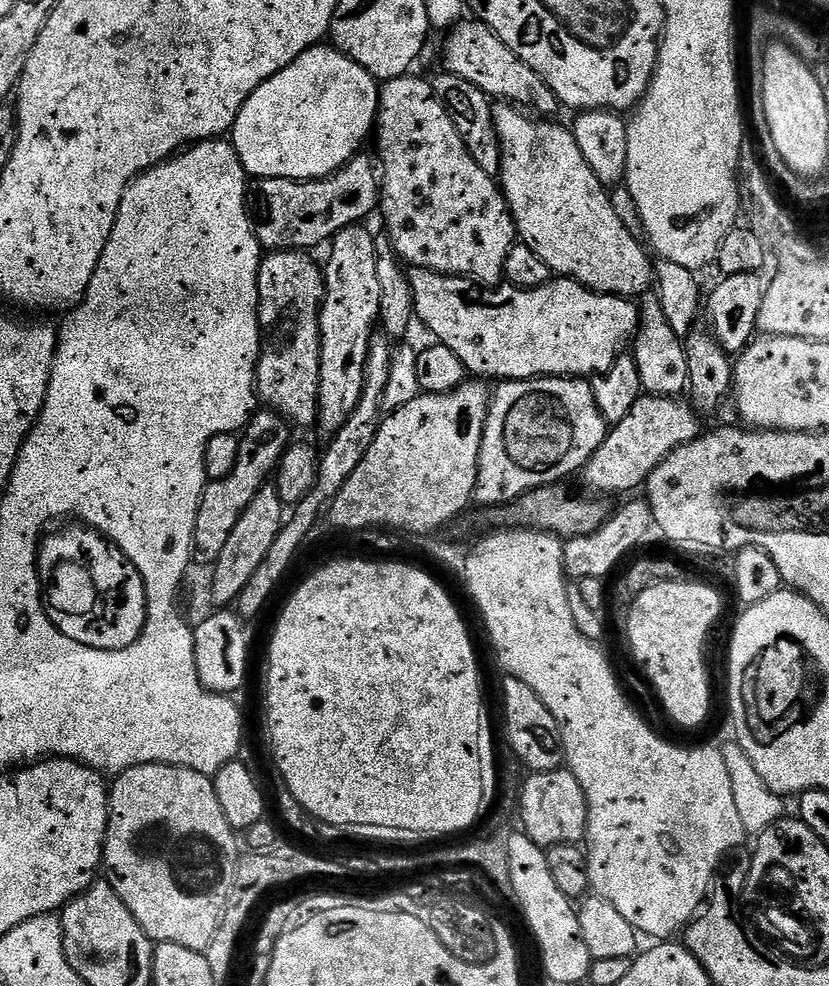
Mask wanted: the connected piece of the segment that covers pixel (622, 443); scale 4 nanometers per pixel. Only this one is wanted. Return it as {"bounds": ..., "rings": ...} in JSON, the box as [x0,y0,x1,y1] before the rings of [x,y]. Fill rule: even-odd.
{"bounds":[582,394,702,496],"rings":[[[642,394],[634,402],[634,410],[622,418],[622,422],[611,425],[602,446],[594,450],[582,469],[585,489],[596,494],[609,492],[620,496],[623,492],[643,489],[650,474],[674,450],[694,442],[702,434],[701,417],[687,399],[675,396],[650,396]]]}

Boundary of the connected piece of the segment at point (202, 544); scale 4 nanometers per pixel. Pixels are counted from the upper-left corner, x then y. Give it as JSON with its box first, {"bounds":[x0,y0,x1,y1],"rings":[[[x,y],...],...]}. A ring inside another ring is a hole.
{"bounds":[192,410,290,566],"rings":[[[271,410],[257,411],[240,436],[238,462],[234,462],[234,470],[230,470],[226,478],[204,485],[202,502],[198,506],[198,518],[194,522],[192,543],[192,558],[197,565],[200,563],[211,566],[216,563],[218,554],[222,554],[234,526],[238,526],[238,518],[242,518],[246,506],[254,502],[254,494],[261,492],[275,473],[284,449],[290,443],[288,431],[290,425],[283,416]]]}

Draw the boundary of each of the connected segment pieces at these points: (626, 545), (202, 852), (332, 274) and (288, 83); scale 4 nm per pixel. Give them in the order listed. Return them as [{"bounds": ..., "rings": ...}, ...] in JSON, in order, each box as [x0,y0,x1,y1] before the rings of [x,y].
[{"bounds":[563,499,654,582],"rings":[[[643,499],[632,500],[629,504],[624,504],[620,509],[613,511],[608,517],[608,521],[600,527],[594,534],[585,536],[573,536],[563,541],[564,545],[564,575],[569,581],[579,582],[586,578],[598,578],[604,580],[616,568],[616,563],[623,558],[627,552],[632,552],[648,536],[648,531],[653,531],[654,521],[652,519],[652,508]]]},{"bounds":[103,764,238,952],"rings":[[[143,764],[119,773],[108,793],[108,829],[104,839],[103,875],[134,914],[138,926],[156,944],[174,942],[204,952],[224,918],[236,882],[238,833],[226,822],[213,777],[173,764]]]},{"bounds":[318,226,382,438],"rings":[[[364,226],[344,228],[337,236],[332,237],[330,247],[327,249],[328,261],[323,261],[322,271],[324,274],[324,302],[320,305],[320,415],[318,417],[318,429],[324,438],[331,438],[350,422],[350,414],[354,414],[354,406],[358,406],[358,398],[362,398],[362,382],[366,370],[366,354],[370,354],[370,338],[377,331],[380,319],[380,307],[382,306],[382,289],[378,282],[378,256],[376,254],[376,236],[368,233]]]},{"bounds":[230,46,381,180],"rings":[[[317,46],[306,50],[301,56],[294,58],[294,62],[290,62],[290,66],[278,70],[278,74],[274,74],[274,78],[262,82],[262,86],[258,86],[258,90],[254,90],[254,94],[250,94],[250,98],[246,98],[246,102],[232,127],[230,143],[236,148],[238,158],[249,177],[266,180],[324,180],[327,176],[332,176],[344,167],[353,156],[363,149],[360,147],[363,146],[364,139],[367,136],[369,139],[373,135],[376,126],[376,112],[380,109],[381,85],[367,70],[358,66],[358,62],[354,62],[348,56],[343,56],[335,46],[324,47]]]}]

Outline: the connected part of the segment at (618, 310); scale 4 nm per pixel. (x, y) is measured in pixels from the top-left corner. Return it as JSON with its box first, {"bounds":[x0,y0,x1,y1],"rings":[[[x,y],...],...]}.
{"bounds":[408,268,640,382],"rings":[[[412,268],[408,281],[414,294],[415,319],[419,323],[421,320],[439,343],[454,350],[465,369],[476,375],[473,377],[489,376],[492,382],[538,380],[542,376],[595,377],[612,369],[640,328],[640,310],[631,299],[593,292],[571,278],[553,278],[537,288],[481,287],[467,276],[448,276],[444,272]]]}

